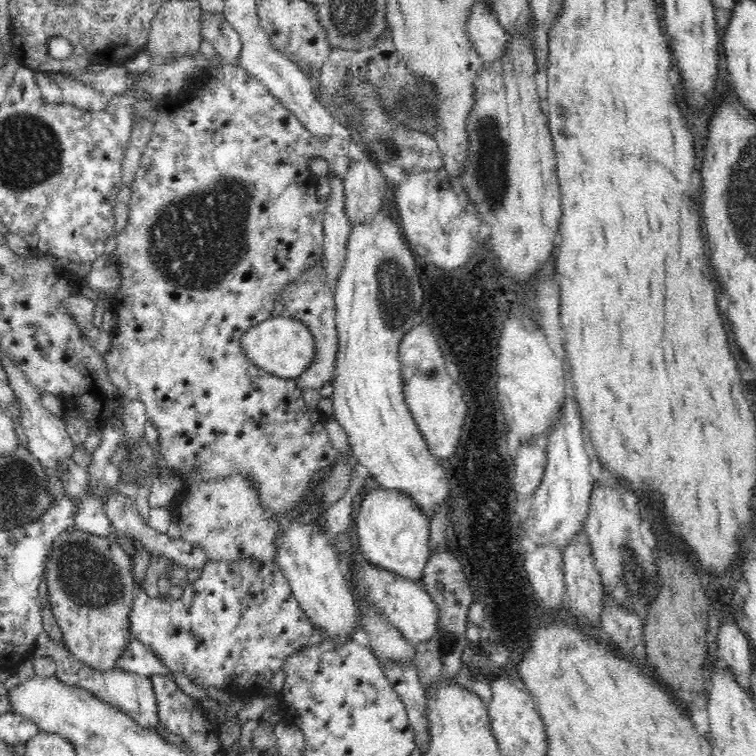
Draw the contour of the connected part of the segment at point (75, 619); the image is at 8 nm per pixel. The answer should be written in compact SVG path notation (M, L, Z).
M76 526L65 530L53 542L45 570L47 597L54 618L63 632L65 646L75 662L106 672L115 668L116 660L126 653L128 644L133 639L130 634L129 616L136 593L132 560L130 547L121 545L110 537L84 532Z

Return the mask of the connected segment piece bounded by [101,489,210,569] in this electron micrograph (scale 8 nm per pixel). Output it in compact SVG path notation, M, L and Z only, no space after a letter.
M108 489L101 498L103 500L103 511L106 513L106 516L111 520L111 526L125 533L126 536L132 540L133 544L137 544L140 548L148 550L150 553L158 553L161 556L172 559L176 564L181 565L182 567L187 567L188 569L203 569L204 565L210 561L208 555L197 546L192 546L192 543L186 542L181 537L178 539L172 539L168 533L162 534L157 530L151 528L148 525L136 509L136 505L128 496L122 493L116 493L114 489Z

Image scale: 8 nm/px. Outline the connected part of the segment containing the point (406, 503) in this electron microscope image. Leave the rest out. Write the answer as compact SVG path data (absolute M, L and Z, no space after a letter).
M376 489L376 490L370 490L362 499L360 502L360 508L358 508L358 511L356 512L356 530L358 530L358 538L359 538L359 550L363 554L363 557L370 561L373 565L376 565L376 567L380 567L381 569L386 569L388 571L392 571L392 573L396 573L402 577L406 577L412 581L420 581L420 578L422 576L424 567L427 565L431 550L430 546L428 546L428 542L430 542L430 524L429 524L429 518L422 513L422 510L420 508L416 507L416 503L412 501L410 498L410 495L404 493L404 491L396 490L396 489Z

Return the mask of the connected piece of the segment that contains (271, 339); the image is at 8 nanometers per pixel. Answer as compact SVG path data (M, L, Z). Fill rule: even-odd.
M274 317L251 326L240 339L244 356L266 374L297 379L315 357L314 337L308 326L294 318Z

